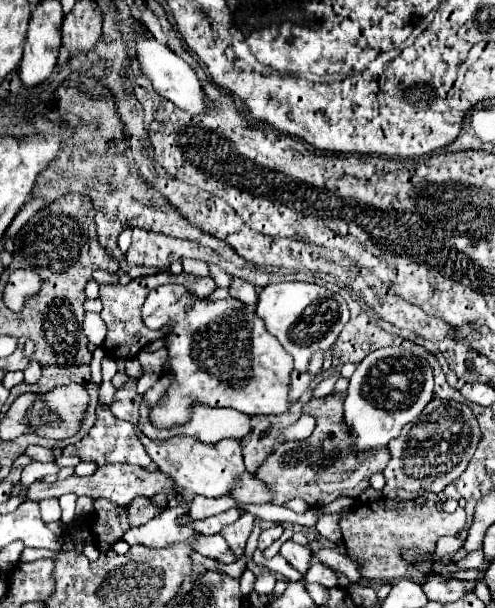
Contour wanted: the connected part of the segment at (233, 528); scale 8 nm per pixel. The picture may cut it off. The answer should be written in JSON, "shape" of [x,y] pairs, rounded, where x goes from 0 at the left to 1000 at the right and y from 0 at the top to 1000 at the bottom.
{"shape":[[[485,849],[473,862],[465,862],[448,872],[448,882],[457,885],[465,905],[481,918],[493,911],[493,898],[497,898],[497,888],[501,888],[509,868],[513,868],[513,849]]]}

